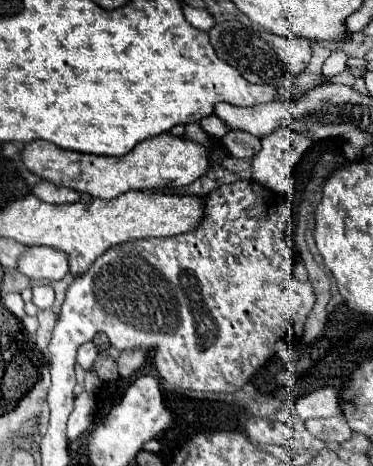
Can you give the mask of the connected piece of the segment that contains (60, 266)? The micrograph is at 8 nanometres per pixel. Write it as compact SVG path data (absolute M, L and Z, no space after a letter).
M29 247L19 259L19 271L31 279L57 281L69 273L67 255L53 247Z

